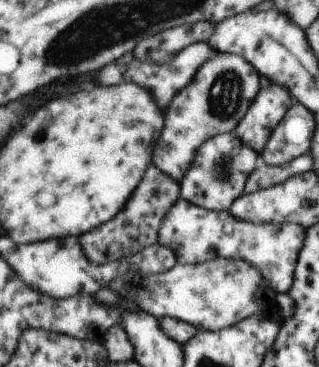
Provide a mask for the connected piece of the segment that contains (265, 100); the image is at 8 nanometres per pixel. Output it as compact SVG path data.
M277 84L260 89L233 132L245 146L261 156L273 129L281 122L289 107L297 102L292 94Z

